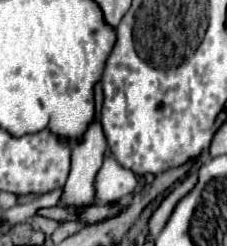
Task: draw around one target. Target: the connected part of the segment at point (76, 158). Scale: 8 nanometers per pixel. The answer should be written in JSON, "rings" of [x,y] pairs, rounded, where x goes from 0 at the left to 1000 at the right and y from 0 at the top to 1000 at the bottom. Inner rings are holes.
{"rings":[[[445,346],[419,354],[419,443],[427,476],[392,508],[366,573],[322,589],[313,622],[313,703],[286,744],[286,809],[269,809],[278,833],[322,825],[410,825],[419,817],[419,711],[454,663],[463,638],[463,549],[436,508],[436,451],[445,451]]]}

